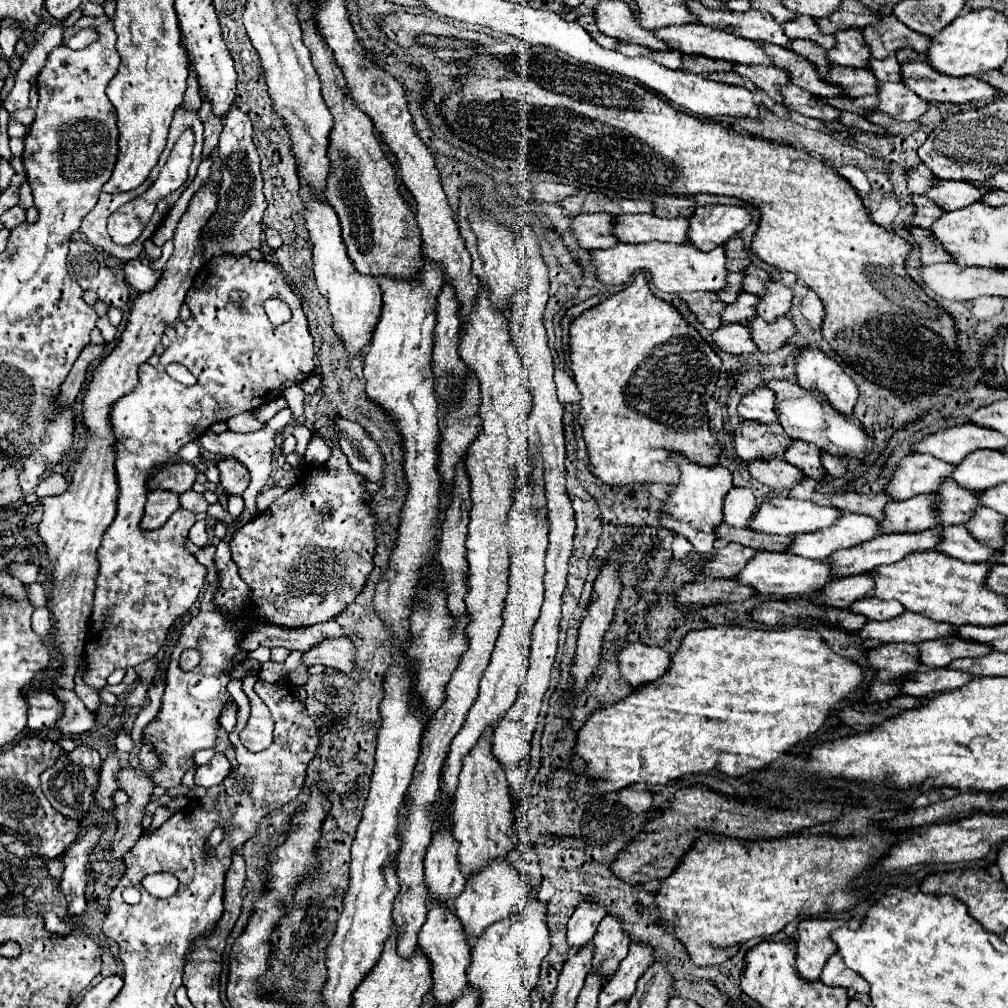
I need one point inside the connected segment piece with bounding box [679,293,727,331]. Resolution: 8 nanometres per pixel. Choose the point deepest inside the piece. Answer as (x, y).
(708, 307)

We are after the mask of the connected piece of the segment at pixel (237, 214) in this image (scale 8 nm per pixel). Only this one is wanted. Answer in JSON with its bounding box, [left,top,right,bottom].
[201,105,267,259]

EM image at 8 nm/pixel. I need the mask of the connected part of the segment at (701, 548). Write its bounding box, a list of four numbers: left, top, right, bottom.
[661,455,733,557]

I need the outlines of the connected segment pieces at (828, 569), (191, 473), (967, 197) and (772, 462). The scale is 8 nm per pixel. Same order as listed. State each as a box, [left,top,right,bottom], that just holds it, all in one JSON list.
[[737,551,837,595],[147,463,197,493],[927,181,991,211],[747,459,805,491]]

